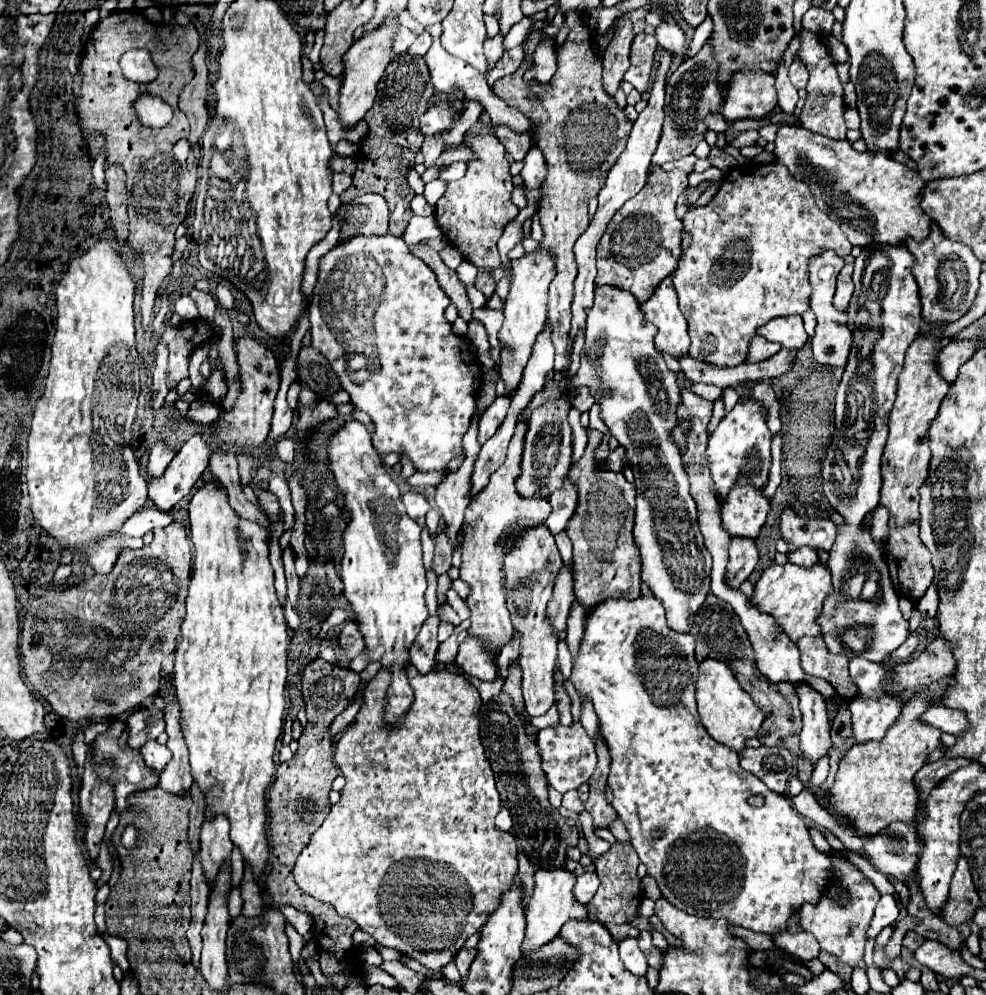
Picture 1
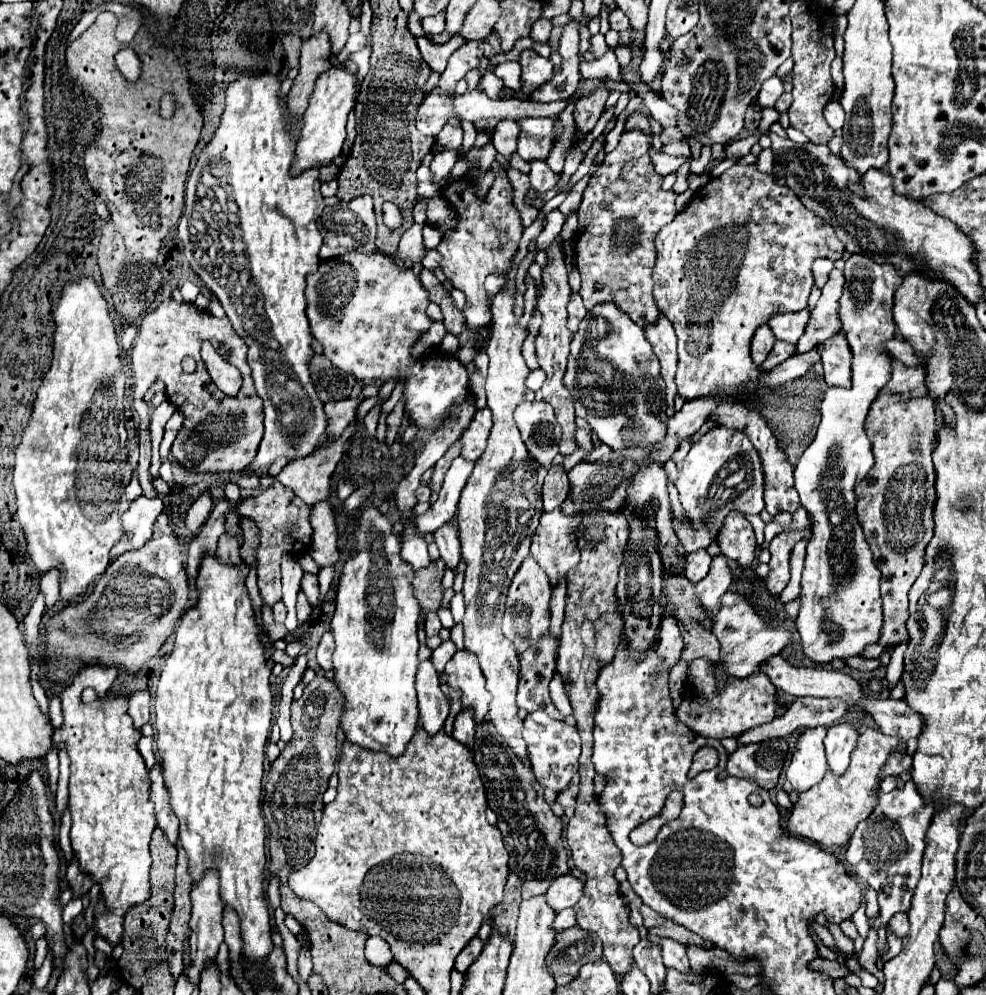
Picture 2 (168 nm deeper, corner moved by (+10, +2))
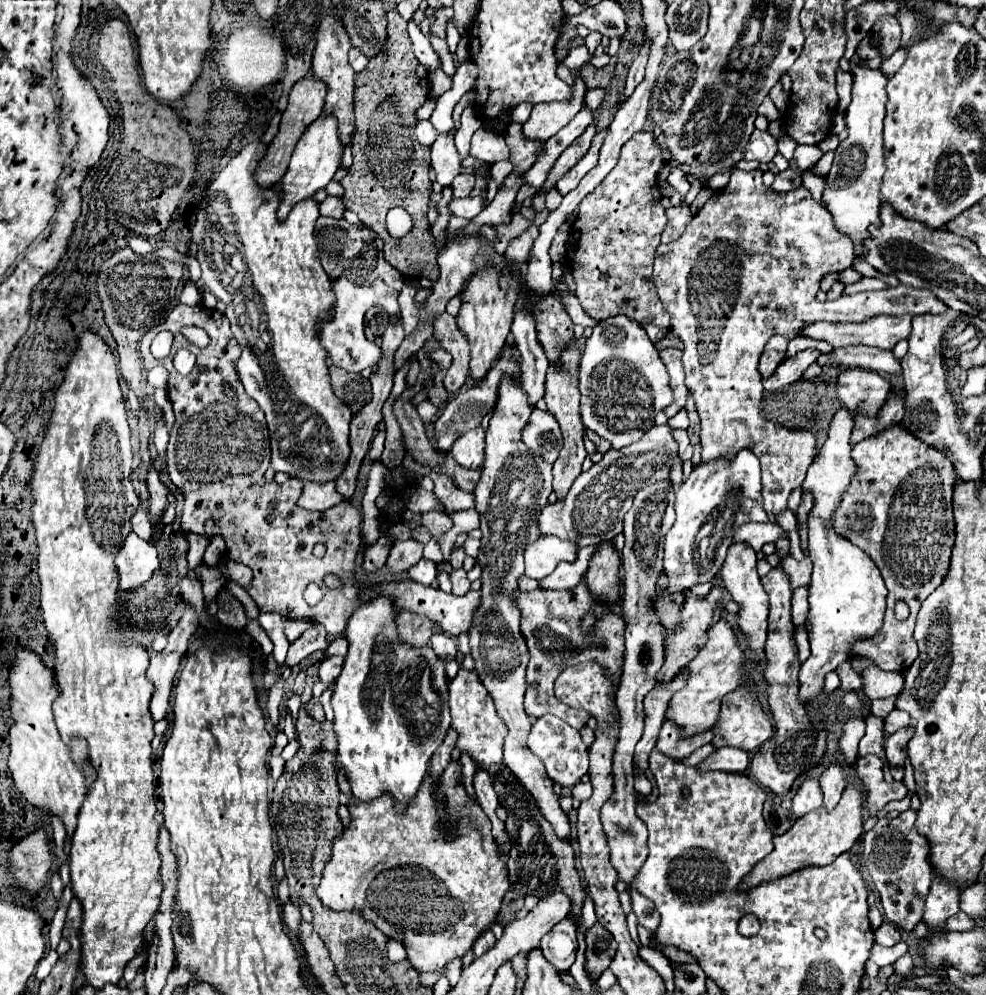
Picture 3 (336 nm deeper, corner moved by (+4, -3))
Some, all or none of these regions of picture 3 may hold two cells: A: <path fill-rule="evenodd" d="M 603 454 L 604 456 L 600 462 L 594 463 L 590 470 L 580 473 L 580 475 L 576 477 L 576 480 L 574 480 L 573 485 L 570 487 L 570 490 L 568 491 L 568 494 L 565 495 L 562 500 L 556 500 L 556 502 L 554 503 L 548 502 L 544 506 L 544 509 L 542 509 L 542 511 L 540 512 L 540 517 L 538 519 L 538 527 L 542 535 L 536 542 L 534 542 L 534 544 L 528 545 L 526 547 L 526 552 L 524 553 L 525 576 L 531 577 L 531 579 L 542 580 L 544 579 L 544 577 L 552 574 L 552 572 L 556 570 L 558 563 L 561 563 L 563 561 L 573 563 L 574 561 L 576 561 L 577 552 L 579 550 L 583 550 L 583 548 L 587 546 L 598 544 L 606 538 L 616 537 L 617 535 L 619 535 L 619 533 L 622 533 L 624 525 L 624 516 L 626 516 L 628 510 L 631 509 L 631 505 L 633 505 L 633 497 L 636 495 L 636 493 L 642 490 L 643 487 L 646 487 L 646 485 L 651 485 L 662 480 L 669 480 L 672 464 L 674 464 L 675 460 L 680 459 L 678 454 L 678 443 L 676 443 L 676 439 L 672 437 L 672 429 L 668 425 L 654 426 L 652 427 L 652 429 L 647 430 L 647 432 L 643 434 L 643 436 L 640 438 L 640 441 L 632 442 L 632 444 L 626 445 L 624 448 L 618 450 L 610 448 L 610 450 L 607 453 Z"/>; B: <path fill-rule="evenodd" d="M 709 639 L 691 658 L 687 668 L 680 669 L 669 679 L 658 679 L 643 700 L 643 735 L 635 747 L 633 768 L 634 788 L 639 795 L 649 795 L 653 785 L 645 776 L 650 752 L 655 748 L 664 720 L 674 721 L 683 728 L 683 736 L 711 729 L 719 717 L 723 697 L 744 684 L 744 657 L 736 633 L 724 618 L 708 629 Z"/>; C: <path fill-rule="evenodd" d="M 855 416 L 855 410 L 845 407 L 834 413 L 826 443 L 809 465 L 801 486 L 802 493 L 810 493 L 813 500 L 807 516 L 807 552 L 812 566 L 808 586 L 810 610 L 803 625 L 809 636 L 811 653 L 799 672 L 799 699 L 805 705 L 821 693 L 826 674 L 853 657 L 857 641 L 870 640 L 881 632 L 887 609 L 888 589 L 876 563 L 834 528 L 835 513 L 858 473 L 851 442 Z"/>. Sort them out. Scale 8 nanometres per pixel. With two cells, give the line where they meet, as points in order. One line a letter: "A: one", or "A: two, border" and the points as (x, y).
A: two, border (542, 535), (552, 534), (562, 539), (570, 540), (578, 550)
B: two, border (687, 668), (686, 682), (670, 698), (665, 719)
C: one

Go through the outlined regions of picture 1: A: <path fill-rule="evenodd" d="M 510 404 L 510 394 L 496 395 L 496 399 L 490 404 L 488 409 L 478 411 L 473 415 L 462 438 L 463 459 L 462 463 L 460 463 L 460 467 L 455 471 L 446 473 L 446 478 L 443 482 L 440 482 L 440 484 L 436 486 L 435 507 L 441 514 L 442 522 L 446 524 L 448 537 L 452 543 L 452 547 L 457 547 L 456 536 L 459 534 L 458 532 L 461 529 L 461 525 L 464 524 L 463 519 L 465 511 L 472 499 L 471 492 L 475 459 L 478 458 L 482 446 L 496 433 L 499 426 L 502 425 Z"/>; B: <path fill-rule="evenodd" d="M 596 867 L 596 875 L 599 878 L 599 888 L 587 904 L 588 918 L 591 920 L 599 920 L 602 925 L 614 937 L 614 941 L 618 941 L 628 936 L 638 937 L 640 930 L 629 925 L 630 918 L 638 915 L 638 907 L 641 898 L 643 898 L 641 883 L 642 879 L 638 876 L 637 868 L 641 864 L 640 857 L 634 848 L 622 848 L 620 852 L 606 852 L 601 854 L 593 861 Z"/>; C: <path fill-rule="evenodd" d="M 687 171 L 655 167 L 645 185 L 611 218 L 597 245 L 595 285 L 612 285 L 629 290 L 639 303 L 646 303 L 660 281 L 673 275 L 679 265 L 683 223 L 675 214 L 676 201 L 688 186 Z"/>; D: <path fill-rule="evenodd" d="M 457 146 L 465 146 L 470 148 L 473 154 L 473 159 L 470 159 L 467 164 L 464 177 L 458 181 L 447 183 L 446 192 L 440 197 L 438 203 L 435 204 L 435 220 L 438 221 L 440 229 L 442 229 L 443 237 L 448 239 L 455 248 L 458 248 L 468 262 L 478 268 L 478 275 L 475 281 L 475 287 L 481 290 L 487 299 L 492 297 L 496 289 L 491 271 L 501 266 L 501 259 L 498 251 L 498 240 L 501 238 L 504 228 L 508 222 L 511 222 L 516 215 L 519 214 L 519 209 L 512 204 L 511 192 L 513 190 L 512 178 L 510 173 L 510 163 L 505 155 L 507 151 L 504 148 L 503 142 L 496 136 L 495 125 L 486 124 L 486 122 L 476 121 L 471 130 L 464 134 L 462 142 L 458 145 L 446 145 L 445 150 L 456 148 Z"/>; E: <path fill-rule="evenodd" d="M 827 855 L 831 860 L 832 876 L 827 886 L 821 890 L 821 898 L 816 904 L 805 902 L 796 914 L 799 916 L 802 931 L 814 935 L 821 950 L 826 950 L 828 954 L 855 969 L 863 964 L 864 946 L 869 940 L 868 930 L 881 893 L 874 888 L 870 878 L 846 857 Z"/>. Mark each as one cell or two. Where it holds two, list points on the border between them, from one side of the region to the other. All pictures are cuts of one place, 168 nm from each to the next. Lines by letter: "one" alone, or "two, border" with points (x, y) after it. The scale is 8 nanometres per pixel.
A: two, border (482, 411), (477, 433), (477, 439), (482, 445)
B: one
C: one
D: one
E: one

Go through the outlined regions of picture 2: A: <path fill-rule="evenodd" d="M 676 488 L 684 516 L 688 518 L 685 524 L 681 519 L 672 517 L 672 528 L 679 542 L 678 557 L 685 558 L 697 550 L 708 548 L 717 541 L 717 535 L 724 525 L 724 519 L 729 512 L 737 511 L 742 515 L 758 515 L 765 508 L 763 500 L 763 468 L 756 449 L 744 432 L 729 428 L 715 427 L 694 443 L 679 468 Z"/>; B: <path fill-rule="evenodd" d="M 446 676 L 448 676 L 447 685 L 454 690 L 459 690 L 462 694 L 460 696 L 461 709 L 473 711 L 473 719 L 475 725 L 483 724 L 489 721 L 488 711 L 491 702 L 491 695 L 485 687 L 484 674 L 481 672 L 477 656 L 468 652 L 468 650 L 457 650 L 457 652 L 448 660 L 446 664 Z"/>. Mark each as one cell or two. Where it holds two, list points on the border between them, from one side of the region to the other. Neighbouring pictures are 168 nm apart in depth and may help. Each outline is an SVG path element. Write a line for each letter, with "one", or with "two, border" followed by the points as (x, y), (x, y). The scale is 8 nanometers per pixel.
A: one
B: one

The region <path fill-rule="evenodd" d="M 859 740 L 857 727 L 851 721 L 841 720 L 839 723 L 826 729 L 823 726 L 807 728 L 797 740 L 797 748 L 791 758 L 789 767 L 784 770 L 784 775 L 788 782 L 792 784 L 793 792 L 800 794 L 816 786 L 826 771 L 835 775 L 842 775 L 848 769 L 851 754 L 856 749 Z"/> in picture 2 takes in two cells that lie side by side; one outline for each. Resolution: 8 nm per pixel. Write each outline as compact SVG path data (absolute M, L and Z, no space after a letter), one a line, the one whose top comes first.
M844 719L827 729L823 744L828 771L835 775L846 772L858 740L859 732L851 721Z
M823 726L807 728L797 740L797 748L789 767L784 770L793 792L800 794L816 786L828 771L823 740L827 729Z

